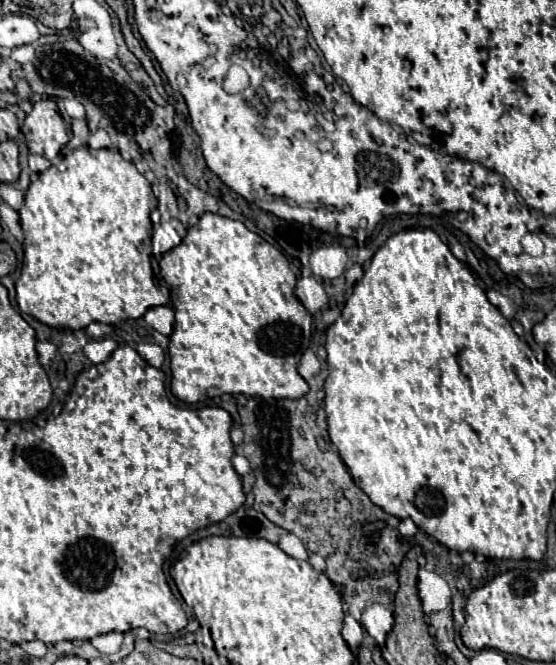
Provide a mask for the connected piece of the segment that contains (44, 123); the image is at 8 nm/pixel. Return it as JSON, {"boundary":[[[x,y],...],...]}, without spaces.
{"boundary":[[[52,99],[34,103],[34,109],[26,115],[21,131],[30,153],[42,155],[46,159],[54,159],[70,139],[58,105]]]}

